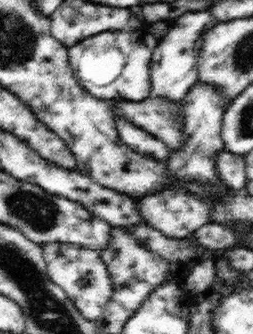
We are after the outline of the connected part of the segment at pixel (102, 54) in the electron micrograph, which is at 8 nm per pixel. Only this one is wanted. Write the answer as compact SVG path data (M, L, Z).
M128 29L125 31L103 31L83 39L68 48L71 70L93 97L113 100L125 97L132 102L147 99L151 89L151 61L154 41L147 29Z

